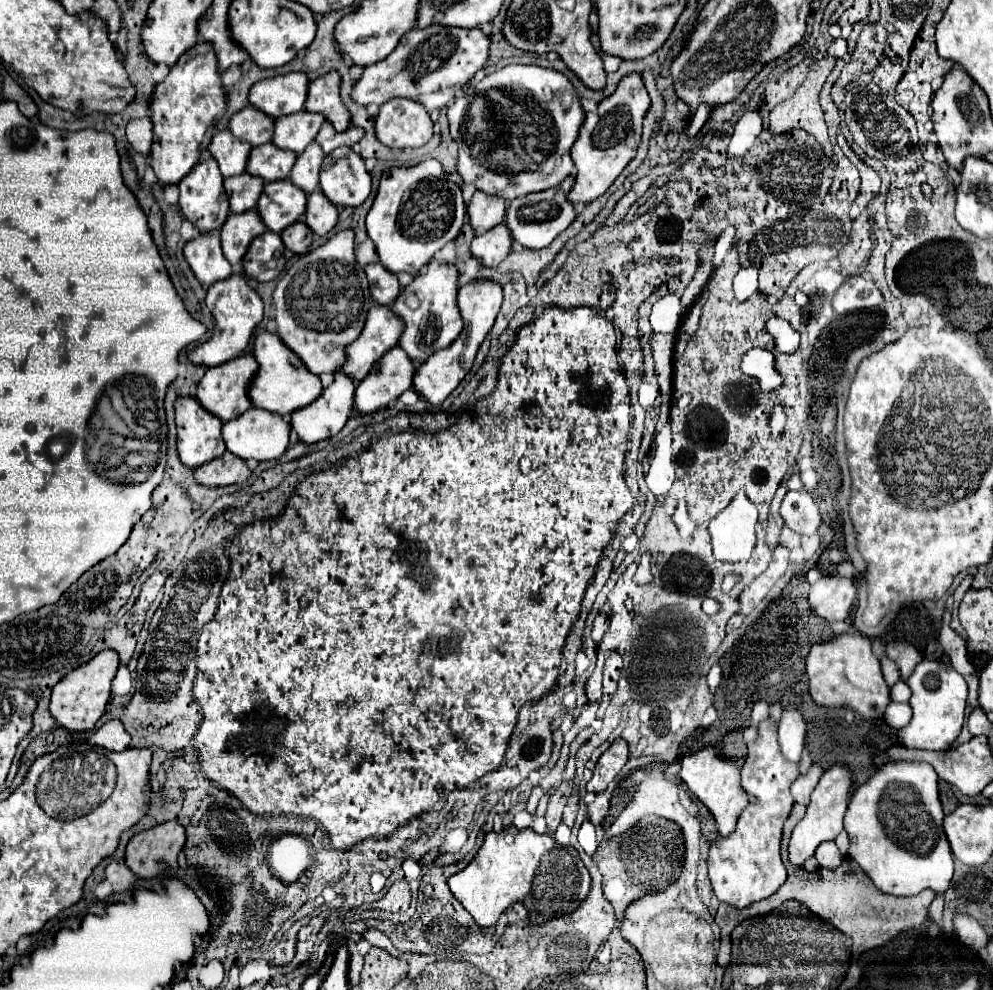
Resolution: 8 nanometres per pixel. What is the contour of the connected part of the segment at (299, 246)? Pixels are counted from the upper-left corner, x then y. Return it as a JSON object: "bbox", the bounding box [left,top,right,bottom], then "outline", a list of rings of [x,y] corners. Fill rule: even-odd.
{"bbox":[280,222,312,254],"outline":[[[294,222],[286,230],[282,230],[280,236],[282,236],[286,248],[294,254],[304,254],[308,250],[308,246],[312,244],[312,232],[304,222]]]}

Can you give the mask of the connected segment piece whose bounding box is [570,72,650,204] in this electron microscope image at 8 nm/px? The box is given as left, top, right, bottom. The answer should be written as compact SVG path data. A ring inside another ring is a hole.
M626 74L614 94L604 98L598 104L598 112L588 112L586 120L580 126L578 138L572 146L572 160L576 166L576 182L570 190L570 202L588 204L594 198L602 196L610 184L620 176L620 172L636 156L636 150L642 140L642 120L650 110L650 96L642 82L640 74Z

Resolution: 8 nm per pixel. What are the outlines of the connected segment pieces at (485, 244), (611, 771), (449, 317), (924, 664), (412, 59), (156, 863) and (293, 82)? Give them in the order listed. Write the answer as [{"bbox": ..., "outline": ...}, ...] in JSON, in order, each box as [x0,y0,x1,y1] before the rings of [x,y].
[{"bbox":[472,224,512,266],"outline":[[[498,224],[492,230],[478,234],[472,240],[472,254],[482,260],[486,266],[498,266],[512,250],[512,238],[510,230],[506,230],[506,224]]]},{"bbox":[588,738,628,792],"outline":[[[616,738],[610,748],[598,758],[596,768],[594,768],[594,776],[588,782],[588,792],[602,792],[606,790],[608,782],[612,782],[616,778],[616,774],[622,770],[622,766],[628,760],[628,742],[622,738]]]},{"bbox":[392,260,464,366],"outline":[[[432,260],[428,272],[418,274],[396,298],[392,310],[406,322],[406,330],[400,338],[400,346],[408,352],[412,362],[420,366],[436,350],[448,348],[464,330],[464,322],[458,310],[458,268],[454,264]]]},{"bbox":[898,660,966,750],"outline":[[[922,660],[914,674],[908,678],[912,690],[910,706],[912,720],[908,726],[898,730],[898,740],[906,748],[924,748],[924,750],[948,750],[950,744],[958,738],[964,722],[966,708],[966,680],[952,668],[936,660]]]},{"bbox":[352,26,490,112],"outline":[[[428,26],[428,28],[414,28],[410,34],[402,36],[402,42],[396,46],[394,54],[386,58],[386,62],[378,62],[378,66],[364,68],[360,80],[352,90],[352,100],[368,106],[368,104],[384,104],[390,98],[412,98],[426,106],[428,112],[446,108],[450,100],[456,98],[458,92],[470,82],[470,78],[488,64],[490,58],[490,36],[484,34],[480,28],[446,28],[446,26]]]},{"bbox":[126,822,186,878],"outline":[[[164,822],[136,834],[126,846],[126,866],[140,878],[154,878],[178,868],[178,854],[186,844],[184,826]]]},{"bbox":[250,72,308,118],"outline":[[[290,72],[284,76],[274,76],[262,82],[256,82],[250,90],[250,104],[262,110],[272,118],[294,114],[304,110],[308,76],[302,72]]]}]

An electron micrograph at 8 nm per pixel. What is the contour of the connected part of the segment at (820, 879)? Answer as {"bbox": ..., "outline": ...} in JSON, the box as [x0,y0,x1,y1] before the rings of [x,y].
{"bbox":[714,804,936,968],"outline":[[[794,804],[786,824],[784,824],[784,836],[782,836],[782,854],[784,854],[784,864],[788,868],[788,880],[778,888],[778,892],[774,892],[770,898],[756,902],[754,906],[746,906],[746,908],[732,908],[728,904],[720,904],[714,920],[720,926],[722,932],[722,940],[720,940],[720,950],[718,950],[718,964],[722,968],[728,966],[730,962],[730,934],[732,930],[744,920],[744,918],[754,918],[758,914],[762,914],[762,908],[772,908],[774,902],[786,902],[786,900],[796,900],[804,906],[810,908],[810,912],[818,914],[824,922],[830,922],[834,928],[838,928],[840,932],[848,934],[854,944],[852,944],[852,958],[856,960],[862,952],[870,950],[876,946],[874,938],[876,934],[882,932],[902,932],[908,930],[920,922],[924,922],[928,918],[926,910],[930,906],[930,902],[936,898],[936,894],[932,890],[922,890],[922,894],[916,896],[886,896],[886,894],[878,894],[874,892],[874,886],[870,882],[870,878],[860,870],[860,866],[852,860],[852,858],[844,858],[842,864],[836,870],[814,870],[808,872],[802,866],[794,866],[792,862],[788,862],[786,850],[788,850],[788,842],[790,842],[790,834],[796,826],[796,822],[800,822],[806,814],[806,806],[804,804]]]}

